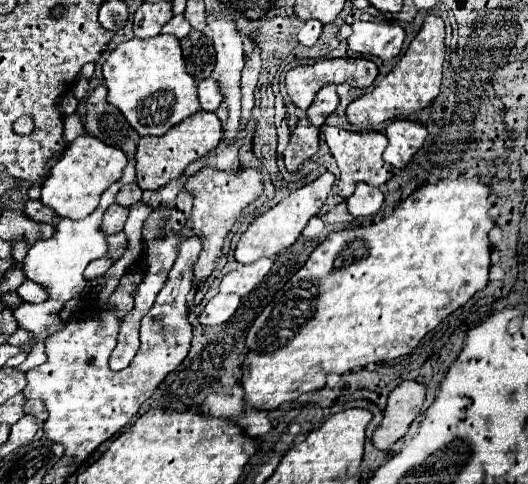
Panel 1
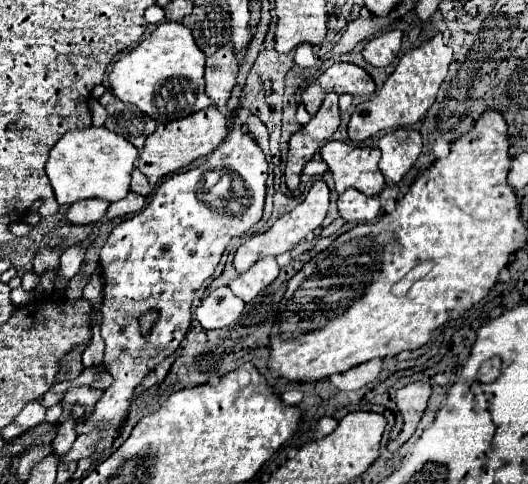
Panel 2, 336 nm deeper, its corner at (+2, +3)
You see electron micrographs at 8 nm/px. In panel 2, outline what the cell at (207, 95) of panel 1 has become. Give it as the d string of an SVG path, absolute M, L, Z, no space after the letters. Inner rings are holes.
M220 47L206 59L206 93L220 107L226 105L236 85L238 61L230 47Z

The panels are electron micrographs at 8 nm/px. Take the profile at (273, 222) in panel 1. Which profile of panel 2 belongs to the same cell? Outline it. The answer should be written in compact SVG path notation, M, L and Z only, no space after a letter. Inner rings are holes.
M316 181L310 189L310 193L306 195L306 199L294 207L290 213L282 215L266 233L260 233L260 235L254 235L254 237L248 237L236 251L234 255L234 269L238 273L244 273L248 271L260 257L266 257L266 255L280 255L280 253L286 253L290 249L294 249L308 233L312 233L314 229L318 229L328 213L328 199L330 199L330 191L328 191L328 185L324 181Z

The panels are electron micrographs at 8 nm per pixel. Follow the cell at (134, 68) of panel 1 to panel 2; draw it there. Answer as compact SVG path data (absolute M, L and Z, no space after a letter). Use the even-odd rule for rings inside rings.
M168 21L158 25L136 49L122 55L108 79L120 101L138 105L158 123L168 123L214 105L204 93L204 61L206 55L196 47L192 31L182 23Z

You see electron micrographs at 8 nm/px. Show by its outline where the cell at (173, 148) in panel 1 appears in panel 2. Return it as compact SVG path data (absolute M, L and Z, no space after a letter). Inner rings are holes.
M216 107L196 111L194 115L188 115L184 119L176 119L170 123L158 123L156 131L146 139L146 145L138 159L138 169L148 177L150 185L156 185L164 175L170 175L190 165L198 157L212 153L224 141L226 133L228 133L226 117Z

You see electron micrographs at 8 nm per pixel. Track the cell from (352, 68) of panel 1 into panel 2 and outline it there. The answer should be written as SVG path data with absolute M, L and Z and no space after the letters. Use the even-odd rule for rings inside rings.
M334 63L328 67L304 93L302 103L310 115L316 115L326 93L350 93L350 95L370 95L374 93L372 77L358 65Z

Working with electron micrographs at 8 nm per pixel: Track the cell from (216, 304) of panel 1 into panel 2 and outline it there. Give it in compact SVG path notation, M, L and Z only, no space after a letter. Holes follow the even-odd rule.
M220 287L202 299L200 307L196 309L196 319L204 329L222 329L234 323L242 311L244 301L238 299L228 287Z

